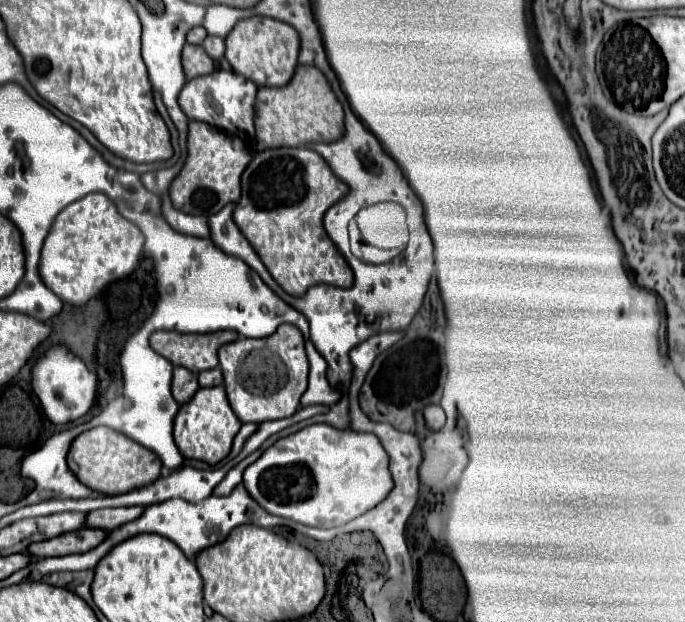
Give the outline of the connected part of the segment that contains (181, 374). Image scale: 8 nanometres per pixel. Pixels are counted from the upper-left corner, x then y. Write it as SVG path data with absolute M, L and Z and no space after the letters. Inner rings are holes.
M174 367L174 377L172 377L172 395L178 401L178 405L186 403L196 391L198 391L198 379L192 371L184 367Z

